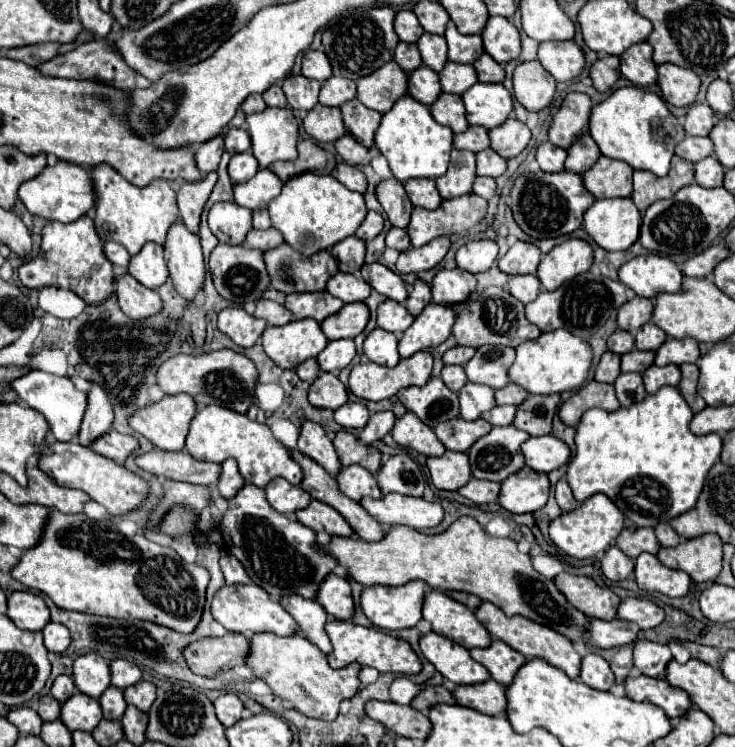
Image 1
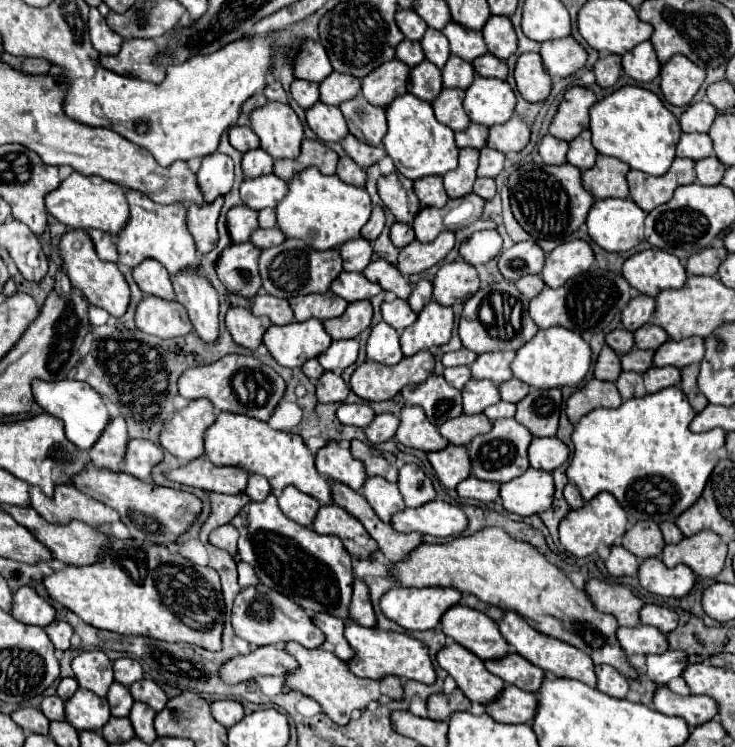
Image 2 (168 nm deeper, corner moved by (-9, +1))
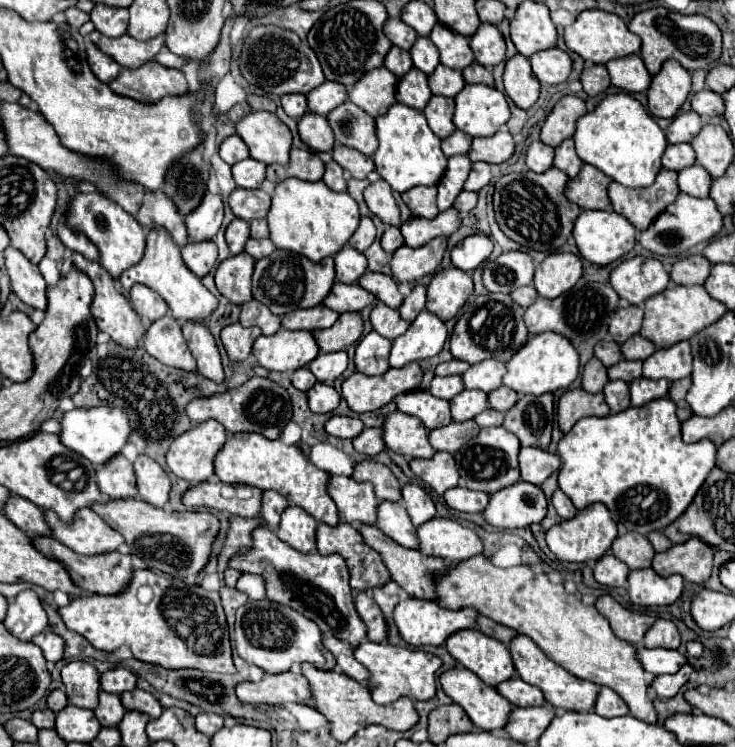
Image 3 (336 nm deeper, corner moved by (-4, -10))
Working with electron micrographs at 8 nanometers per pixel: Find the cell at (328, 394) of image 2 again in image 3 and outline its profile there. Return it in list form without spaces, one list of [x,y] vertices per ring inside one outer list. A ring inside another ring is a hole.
[[[319,381],[309,389],[307,397],[309,397],[309,409],[313,413],[331,413],[341,401],[341,395],[335,391],[335,387]]]

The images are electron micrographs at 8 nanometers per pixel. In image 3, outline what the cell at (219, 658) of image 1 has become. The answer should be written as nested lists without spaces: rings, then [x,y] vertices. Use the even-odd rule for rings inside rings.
[[[287,671],[279,675],[267,673],[259,683],[241,683],[235,689],[243,703],[281,707],[287,703],[307,703],[311,699],[311,687],[299,673]]]

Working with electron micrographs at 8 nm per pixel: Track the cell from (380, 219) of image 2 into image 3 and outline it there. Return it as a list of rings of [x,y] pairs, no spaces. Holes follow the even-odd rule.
[[[361,217],[361,223],[357,227],[357,231],[351,235],[349,239],[349,245],[357,251],[365,251],[375,239],[375,225],[369,217]]]

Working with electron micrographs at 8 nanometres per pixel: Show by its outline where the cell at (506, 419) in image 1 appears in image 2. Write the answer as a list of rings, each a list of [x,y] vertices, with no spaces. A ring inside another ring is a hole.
[[[498,402],[494,406],[488,406],[484,410],[484,414],[490,418],[490,420],[498,420],[498,418],[514,418],[516,414],[516,404],[510,404],[510,402]]]

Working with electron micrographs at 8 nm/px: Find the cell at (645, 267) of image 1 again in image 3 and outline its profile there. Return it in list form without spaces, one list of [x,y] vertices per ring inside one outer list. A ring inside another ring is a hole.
[[[637,255],[625,259],[611,271],[611,287],[631,305],[643,305],[645,299],[665,291],[669,273],[655,257]]]

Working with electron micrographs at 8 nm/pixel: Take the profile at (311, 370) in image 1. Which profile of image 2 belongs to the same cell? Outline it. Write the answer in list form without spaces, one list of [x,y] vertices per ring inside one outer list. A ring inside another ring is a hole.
[[[312,358],[312,360],[308,360],[308,362],[302,366],[302,372],[304,372],[310,380],[318,380],[318,378],[324,374],[324,368],[318,364],[316,358]]]

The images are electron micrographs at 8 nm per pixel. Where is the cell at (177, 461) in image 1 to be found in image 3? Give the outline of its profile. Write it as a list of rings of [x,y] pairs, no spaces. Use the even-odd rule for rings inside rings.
[[[205,481],[191,487],[183,495],[189,509],[217,509],[239,517],[261,517],[263,491],[251,485],[225,485],[221,481]]]

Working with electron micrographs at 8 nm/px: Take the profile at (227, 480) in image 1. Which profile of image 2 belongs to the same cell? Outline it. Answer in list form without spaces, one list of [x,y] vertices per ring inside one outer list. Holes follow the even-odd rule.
[[[250,474],[248,486],[246,486],[246,496],[250,496],[250,500],[262,500],[266,494],[270,492],[270,484],[266,478],[258,476],[258,474]]]

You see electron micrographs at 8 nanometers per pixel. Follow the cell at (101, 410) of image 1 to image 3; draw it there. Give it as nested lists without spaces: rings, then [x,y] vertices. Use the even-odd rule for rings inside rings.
[[[117,455],[105,467],[97,471],[97,485],[103,495],[109,499],[133,499],[137,497],[137,481],[133,465],[123,457]]]

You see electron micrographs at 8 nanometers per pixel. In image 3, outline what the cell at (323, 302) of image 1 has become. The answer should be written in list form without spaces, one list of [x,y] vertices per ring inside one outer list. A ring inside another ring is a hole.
[[[317,305],[311,309],[295,309],[289,311],[287,315],[281,317],[281,325],[285,329],[305,329],[305,331],[315,331],[315,329],[325,329],[331,327],[337,321],[339,313],[327,309],[325,305]]]

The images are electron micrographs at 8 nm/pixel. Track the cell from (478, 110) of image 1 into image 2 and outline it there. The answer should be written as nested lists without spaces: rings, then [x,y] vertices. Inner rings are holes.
[[[482,78],[470,84],[464,96],[464,110],[472,122],[494,126],[510,120],[516,106],[514,90],[508,82],[496,78]]]

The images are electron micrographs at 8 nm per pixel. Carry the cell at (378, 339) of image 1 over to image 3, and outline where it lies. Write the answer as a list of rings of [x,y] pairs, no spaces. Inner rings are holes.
[[[371,331],[355,349],[355,367],[365,375],[383,375],[389,369],[391,341]]]

